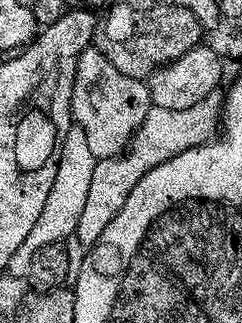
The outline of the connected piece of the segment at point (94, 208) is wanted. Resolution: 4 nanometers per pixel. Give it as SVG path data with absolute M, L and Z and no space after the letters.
M216 90L201 102L189 106L189 110L165 110L152 106L147 111L145 122L121 155L108 160L96 160L93 179L89 182L89 195L85 198L85 207L81 209L74 239L80 240L84 249L92 248L97 238L105 234L105 226L109 226L109 222L113 222L113 218L117 218L117 214L125 206L125 200L129 198L133 186L141 182L150 168L212 139L221 124L224 99L224 93Z

